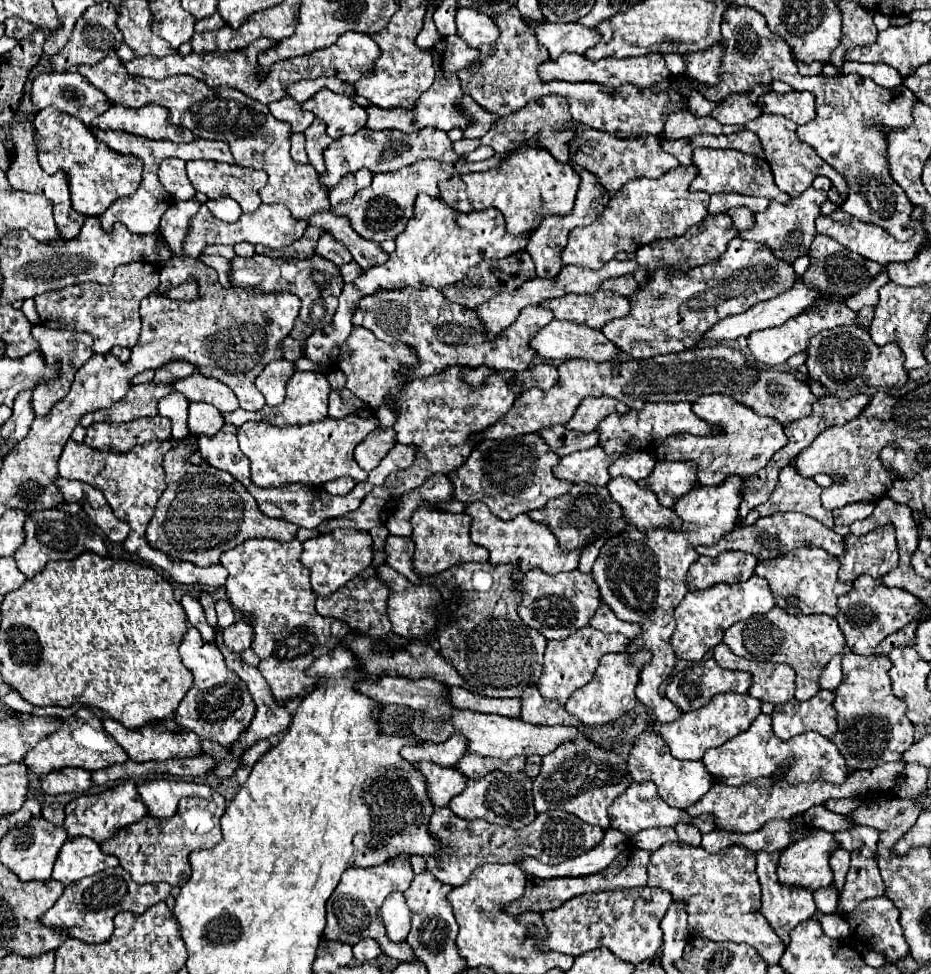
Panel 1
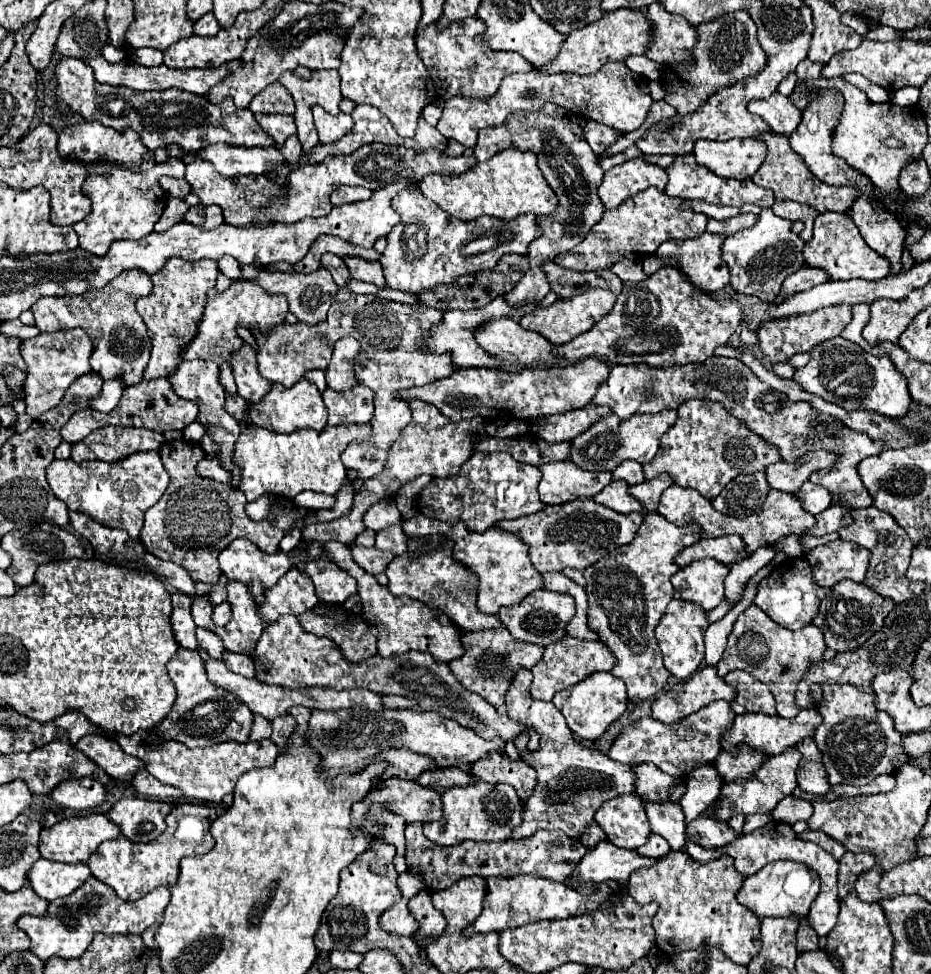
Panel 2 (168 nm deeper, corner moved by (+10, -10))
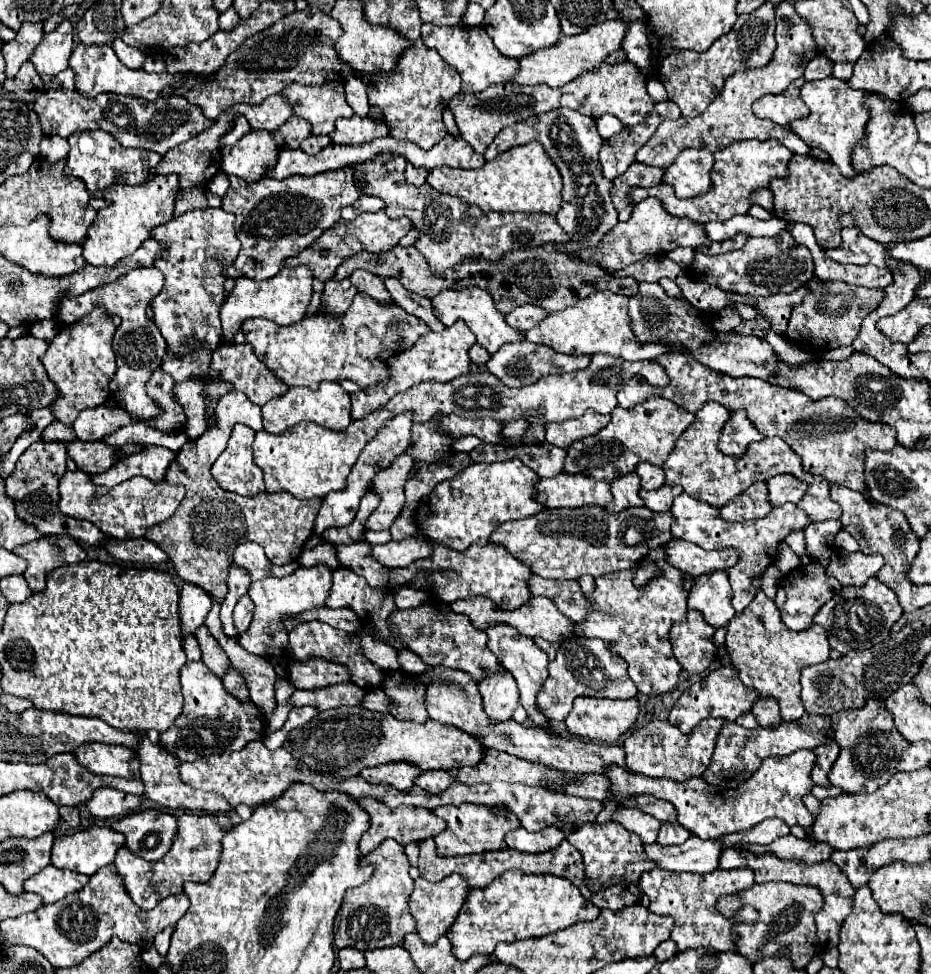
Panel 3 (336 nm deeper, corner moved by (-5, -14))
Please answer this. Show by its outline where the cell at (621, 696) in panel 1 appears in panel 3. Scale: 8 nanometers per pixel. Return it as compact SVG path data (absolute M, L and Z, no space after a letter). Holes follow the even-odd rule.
M576 698L564 724L580 738L592 742L616 742L638 718L638 698Z

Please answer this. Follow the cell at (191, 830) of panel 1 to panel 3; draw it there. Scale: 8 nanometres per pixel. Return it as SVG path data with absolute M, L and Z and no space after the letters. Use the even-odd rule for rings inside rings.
M182 814L178 818L178 834L174 838L174 844L160 862L144 862L138 854L132 854L128 846L122 846L116 852L114 866L134 904L140 906L142 910L152 910L162 898L180 892L186 880L208 882L220 862L220 854L222 854L220 840L230 828L232 822L226 814L204 814L204 816Z

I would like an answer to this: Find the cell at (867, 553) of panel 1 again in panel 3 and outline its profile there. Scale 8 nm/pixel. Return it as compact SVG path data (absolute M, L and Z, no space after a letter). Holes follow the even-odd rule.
M834 550L828 560L826 574L836 578L842 586L862 586L866 580L876 576L882 566L884 560L880 554Z

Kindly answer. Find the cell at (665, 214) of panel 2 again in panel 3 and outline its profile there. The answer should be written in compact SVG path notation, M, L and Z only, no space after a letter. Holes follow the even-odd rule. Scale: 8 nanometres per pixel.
M646 198L634 206L634 212L628 222L618 222L602 240L596 248L582 252L582 260L586 262L596 262L602 268L608 270L620 270L626 268L634 262L640 262L644 258L652 258L652 254L668 254L674 248L680 246L710 246L708 234L704 234L704 226L696 224L694 220L688 218L678 218L668 212L664 212L664 206L658 198Z

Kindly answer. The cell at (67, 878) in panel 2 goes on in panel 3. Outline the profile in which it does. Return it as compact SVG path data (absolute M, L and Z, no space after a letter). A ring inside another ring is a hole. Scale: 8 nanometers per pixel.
M46 866L40 870L40 874L34 874L24 882L26 892L40 894L44 904L52 904L62 900L66 894L72 894L76 890L82 890L88 884L88 876L76 874L72 870L60 870L56 866Z

